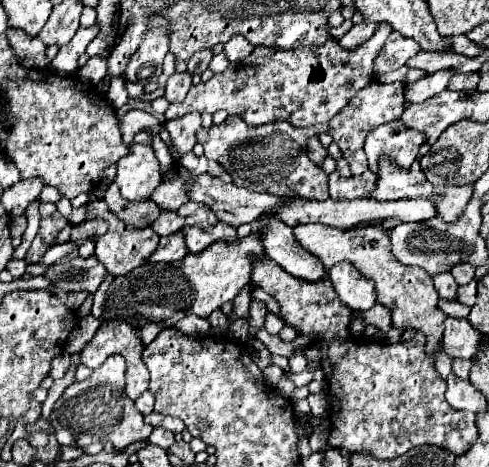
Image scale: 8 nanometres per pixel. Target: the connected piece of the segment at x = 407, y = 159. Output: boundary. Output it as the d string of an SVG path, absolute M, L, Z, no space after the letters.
M390 121L376 127L368 137L364 151L370 161L370 171L376 173L378 157L386 153L388 157L396 159L400 167L408 167L418 157L420 145L426 143L424 133L410 131L402 121Z

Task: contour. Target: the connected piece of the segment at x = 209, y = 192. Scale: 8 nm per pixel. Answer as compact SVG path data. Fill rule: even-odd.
M204 173L192 181L190 201L208 205L220 221L238 227L242 223L256 221L256 217L268 211L268 205L276 205L280 197L238 189L234 183L222 183L220 179Z

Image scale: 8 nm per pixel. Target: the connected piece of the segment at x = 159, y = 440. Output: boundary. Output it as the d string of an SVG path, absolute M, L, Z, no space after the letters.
M156 427L156 429L152 431L152 435L150 435L148 441L150 441L152 445L158 445L158 447L162 447L164 451L168 451L168 449L172 447L172 443L174 443L174 433L168 433L168 431Z

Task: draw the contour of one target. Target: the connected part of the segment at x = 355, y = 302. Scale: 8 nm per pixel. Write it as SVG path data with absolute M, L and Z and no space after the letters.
M348 261L336 263L332 269L328 269L328 277L340 301L344 301L344 305L350 309L368 311L376 303L374 283L370 279L364 279L362 273Z

